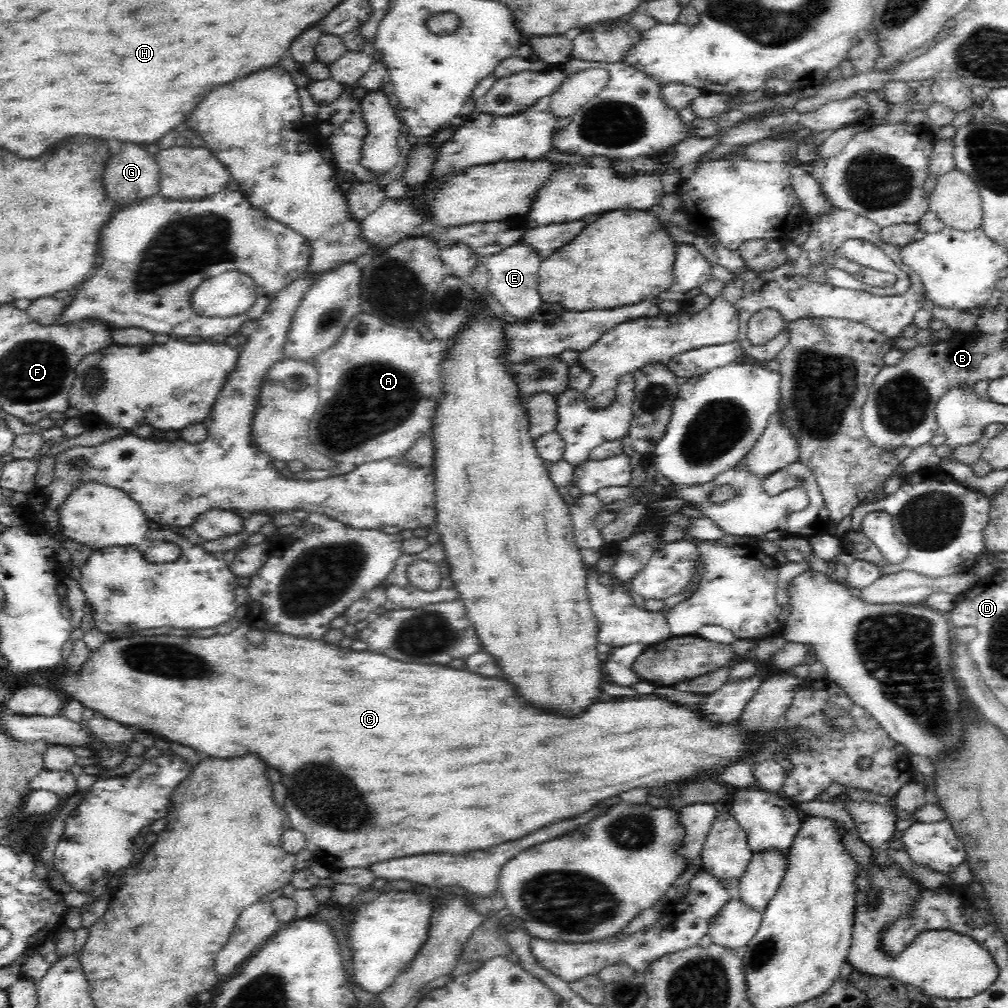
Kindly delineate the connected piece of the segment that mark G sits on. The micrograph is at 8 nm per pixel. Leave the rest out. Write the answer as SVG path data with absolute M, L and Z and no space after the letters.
M132 142L122 144L120 152L110 154L110 158L106 162L104 186L106 186L106 192L108 192L108 196L112 196L113 201L133 200L136 202L146 198L146 196L158 194L159 174L154 156L148 150L144 150L144 146L140 146L140 144L132 144Z

